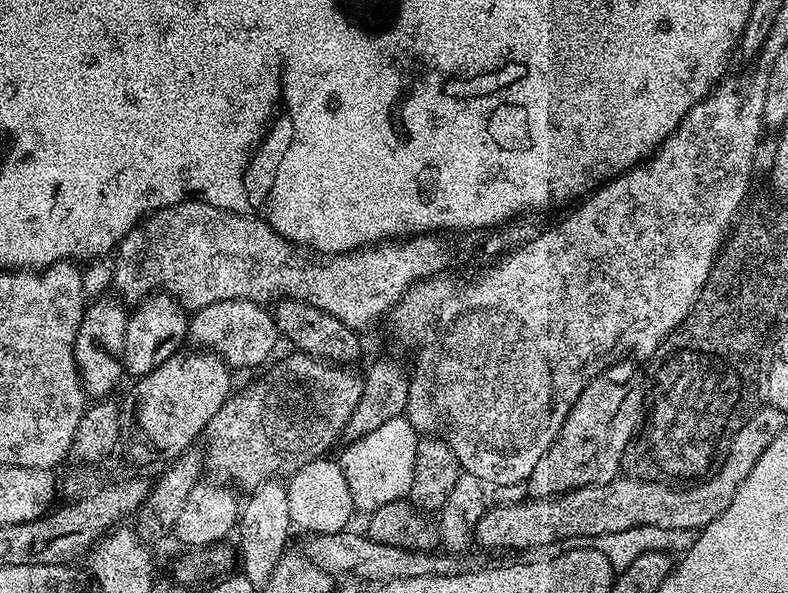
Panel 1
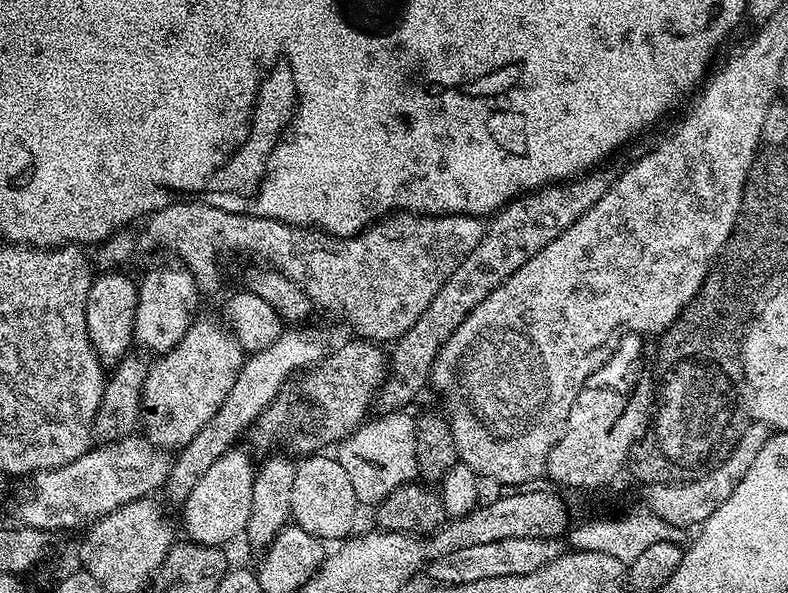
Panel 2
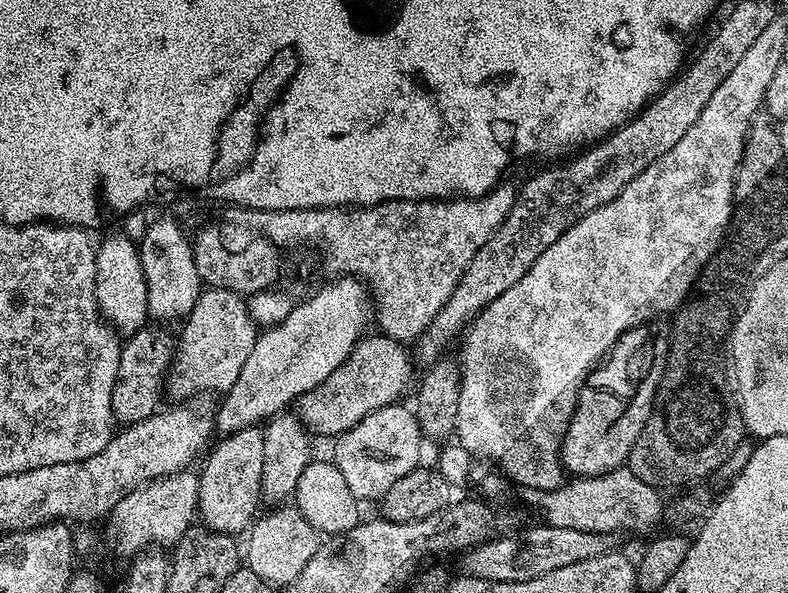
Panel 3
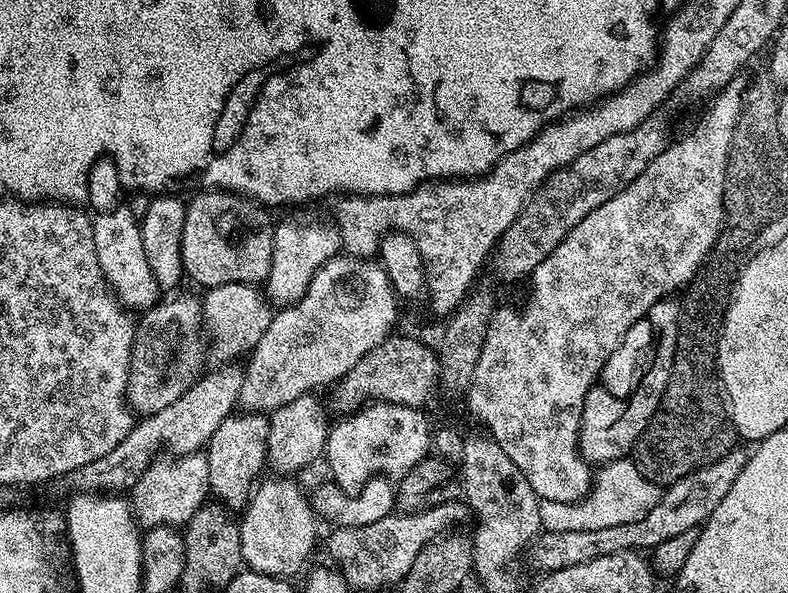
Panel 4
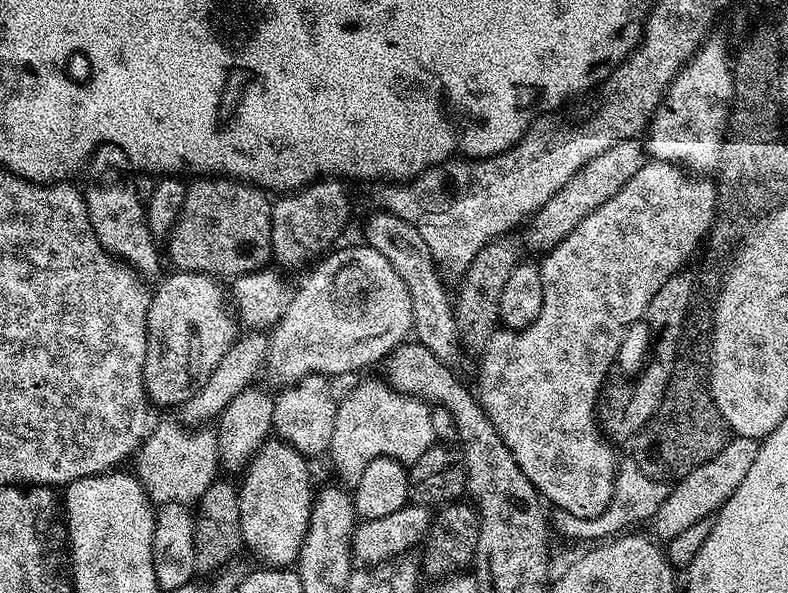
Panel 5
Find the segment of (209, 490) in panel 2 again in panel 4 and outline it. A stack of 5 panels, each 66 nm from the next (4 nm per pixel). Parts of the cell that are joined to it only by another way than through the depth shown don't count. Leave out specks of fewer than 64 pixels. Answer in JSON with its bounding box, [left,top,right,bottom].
[206,411,270,510]

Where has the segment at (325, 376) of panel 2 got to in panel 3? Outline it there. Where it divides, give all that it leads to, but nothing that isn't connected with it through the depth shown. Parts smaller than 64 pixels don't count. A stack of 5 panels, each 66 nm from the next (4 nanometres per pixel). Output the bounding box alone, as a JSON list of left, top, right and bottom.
[298,334,414,437]

